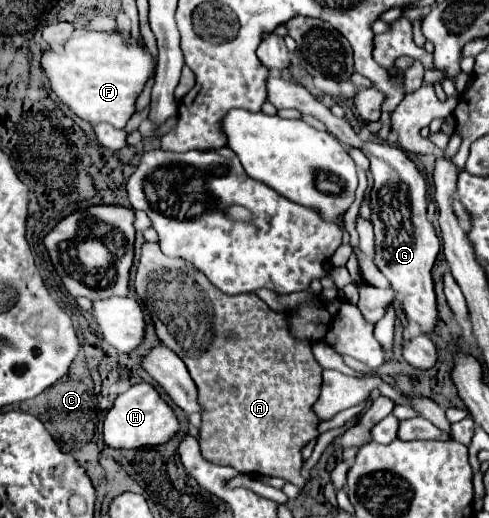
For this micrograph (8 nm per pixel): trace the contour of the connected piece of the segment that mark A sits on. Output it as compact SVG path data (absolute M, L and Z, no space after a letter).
M145 241L141 245L141 259L139 259L139 267L137 267L137 275L135 275L135 293L141 299L141 303L147 307L157 337L161 339L163 345L167 345L171 351L175 351L183 363L187 365L191 379L197 385L197 393L199 393L199 405L201 405L201 427L199 427L199 447L201 447L201 455L205 455L205 459L209 459L211 463L217 465L229 465L239 473L249 473L249 475L269 475L269 477L281 477L289 483L293 483L300 490L303 490L307 484L307 479L301 477L301 465L303 465L303 457L301 457L301 447L309 441L315 439L317 433L317 425L319 419L317 415L311 411L311 405L317 401L319 391L321 391L321 365L315 361L311 347L305 339L299 339L291 333L291 315L289 313L275 313L271 311L255 293L247 293L247 295L225 295L221 293L217 287L213 287L213 283L209 283L209 279L197 271L197 267L193 267L191 263L187 263L185 259L173 259L167 257L159 243L149 243Z

